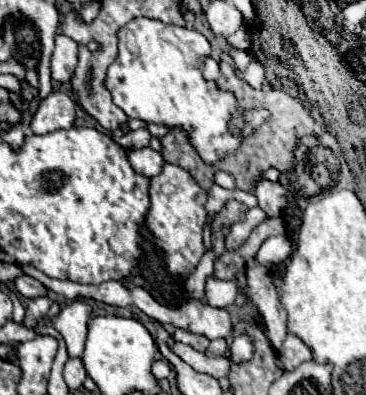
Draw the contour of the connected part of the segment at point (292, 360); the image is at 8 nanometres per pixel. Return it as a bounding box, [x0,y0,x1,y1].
[278,335,312,371]

